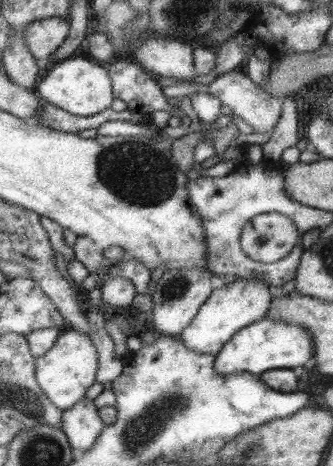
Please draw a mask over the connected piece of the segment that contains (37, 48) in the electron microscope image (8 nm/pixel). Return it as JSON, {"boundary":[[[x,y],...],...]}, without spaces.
{"boundary":[[[46,17],[25,26],[24,45],[35,60],[49,58],[69,35],[71,23],[68,17]]]}

